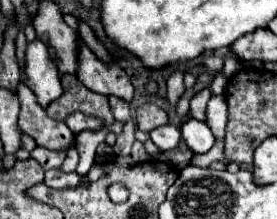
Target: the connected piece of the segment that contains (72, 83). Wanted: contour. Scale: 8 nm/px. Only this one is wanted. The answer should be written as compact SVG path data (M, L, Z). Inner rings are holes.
M63 74L61 84L63 94L45 108L51 118L64 121L73 112L83 112L87 116L99 118L103 124L113 124L109 98L105 94L85 88L75 74Z

